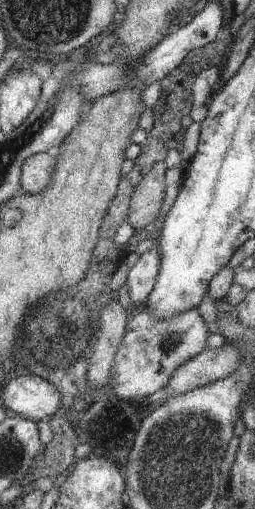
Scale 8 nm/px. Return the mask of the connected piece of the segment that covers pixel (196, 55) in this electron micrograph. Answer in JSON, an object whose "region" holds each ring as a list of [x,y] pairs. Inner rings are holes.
{"region":[[[218,38],[216,42],[208,44],[206,48],[202,50],[192,50],[188,53],[188,56],[182,61],[182,64],[175,68],[165,79],[160,82],[161,93],[156,104],[152,108],[154,123],[147,133],[146,143],[141,145],[141,152],[137,158],[134,159],[134,166],[130,170],[129,174],[125,178],[120,178],[120,182],[117,186],[117,193],[114,195],[110,206],[107,208],[105,214],[112,214],[112,222],[106,222],[102,224],[102,228],[99,230],[116,230],[119,226],[127,222],[126,214],[130,214],[129,206],[131,204],[131,195],[135,190],[137,184],[150,172],[150,169],[159,162],[164,161],[166,158],[167,150],[164,148],[164,143],[168,138],[172,138],[176,132],[182,130],[182,120],[190,114],[194,97],[192,96],[192,84],[198,74],[206,68],[212,68],[216,66],[218,62],[224,62],[224,58],[228,56],[228,48],[226,48],[226,40]],[[218,54],[218,56],[216,56]],[[218,58],[218,60],[216,60]]]}

